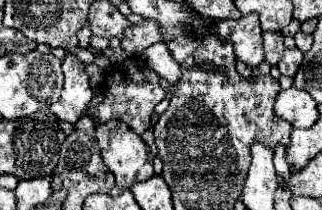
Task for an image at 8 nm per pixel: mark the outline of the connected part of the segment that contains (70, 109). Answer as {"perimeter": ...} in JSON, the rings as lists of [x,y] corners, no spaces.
{"perimeter":[[[69,53],[63,59],[63,73],[65,73],[65,85],[61,91],[61,99],[49,107],[61,121],[77,123],[77,119],[87,109],[93,89],[89,85],[89,75],[85,73],[85,65],[79,61],[77,55]]]}

